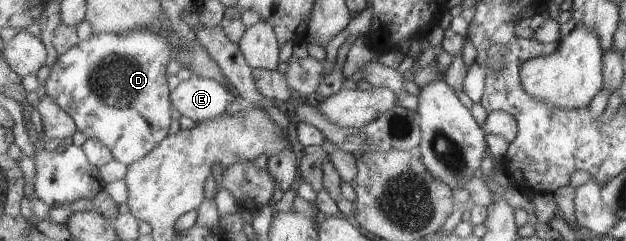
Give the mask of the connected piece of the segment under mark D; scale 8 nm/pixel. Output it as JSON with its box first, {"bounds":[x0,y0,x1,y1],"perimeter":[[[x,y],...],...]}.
{"bounds":[43,28,174,166],"perimeter":[[[136,28],[136,32],[128,32],[128,34],[119,34],[116,32],[93,32],[90,38],[75,44],[68,52],[59,55],[54,64],[50,67],[50,74],[43,82],[44,92],[46,96],[50,96],[52,100],[56,100],[56,104],[60,108],[64,108],[72,118],[76,121],[77,129],[85,136],[100,140],[102,144],[106,144],[112,151],[114,159],[130,166],[136,164],[136,160],[144,160],[146,154],[154,152],[156,148],[164,142],[164,139],[170,135],[170,126],[172,126],[172,108],[171,91],[168,88],[168,64],[171,63],[174,50],[172,50],[172,40],[168,40],[168,34],[164,32],[156,32],[156,28]]]}

